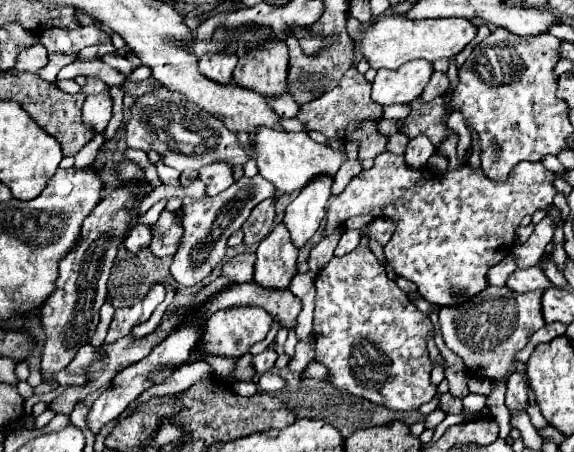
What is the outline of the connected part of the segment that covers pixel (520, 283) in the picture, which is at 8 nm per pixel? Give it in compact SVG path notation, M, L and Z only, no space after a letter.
M532 266L532 268L522 268L510 274L506 286L510 286L516 292L528 292L528 290L544 290L554 284L546 278L540 266Z

